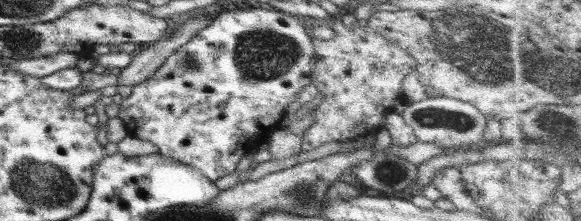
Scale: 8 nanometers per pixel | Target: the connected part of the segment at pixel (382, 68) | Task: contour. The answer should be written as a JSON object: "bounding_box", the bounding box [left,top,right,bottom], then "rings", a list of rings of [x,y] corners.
{"bounding_box":[301,19,415,154],"rings":[[[336,19],[327,22],[333,30],[330,41],[319,39],[310,40],[314,48],[311,59],[311,80],[314,88],[322,95],[322,101],[316,105],[312,124],[306,128],[301,136],[301,154],[318,148],[325,142],[350,141],[365,134],[377,133],[383,128],[382,121],[387,113],[392,111],[394,103],[404,100],[400,87],[404,77],[415,68],[415,61],[404,51],[385,40],[378,32],[370,28],[359,28],[357,24],[346,28]]]}

